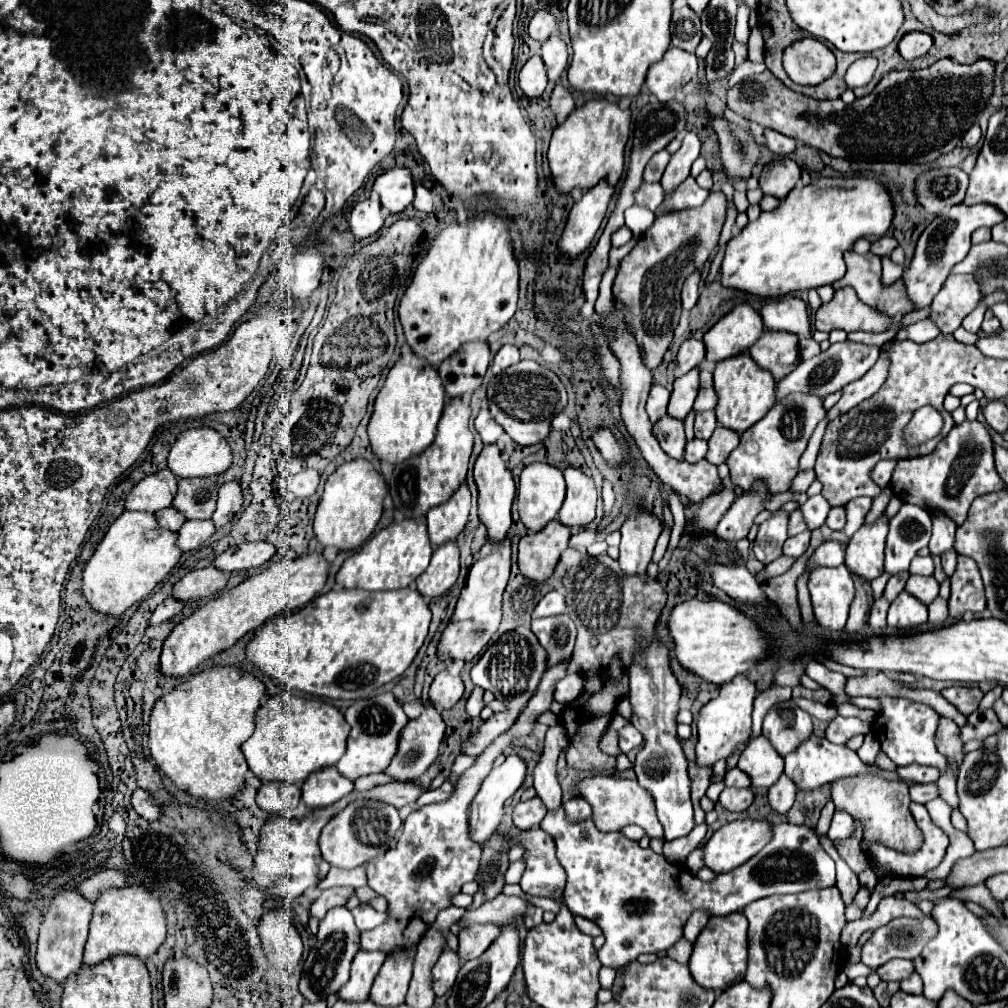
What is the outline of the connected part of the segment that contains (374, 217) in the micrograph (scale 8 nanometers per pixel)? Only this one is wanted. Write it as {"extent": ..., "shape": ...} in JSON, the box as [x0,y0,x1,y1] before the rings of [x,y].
{"extent":[350,194,384,238],"shape":[[[372,194],[370,198],[358,202],[352,212],[350,212],[350,232],[356,236],[356,238],[368,238],[368,236],[374,236],[382,224],[384,224],[384,216],[382,216],[382,206],[380,206],[380,200],[376,194]]]}

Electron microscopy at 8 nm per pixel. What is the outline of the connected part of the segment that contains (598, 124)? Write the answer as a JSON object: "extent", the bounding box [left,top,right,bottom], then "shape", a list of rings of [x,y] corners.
{"extent":[548,98,630,194],"shape":[[[604,98],[590,100],[582,108],[576,108],[566,122],[562,122],[554,132],[548,148],[548,166],[552,172],[552,182],[558,190],[558,194],[570,194],[574,188],[590,190],[600,180],[606,180],[610,186],[614,186],[624,170],[624,146],[630,136],[630,110],[620,110],[616,102],[608,102]]]}

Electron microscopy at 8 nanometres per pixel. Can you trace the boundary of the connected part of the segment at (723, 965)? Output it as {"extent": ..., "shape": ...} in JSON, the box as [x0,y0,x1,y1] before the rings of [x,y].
{"extent":[688,912,748,992],"shape":[[[742,912],[726,914],[724,918],[712,916],[706,928],[698,934],[688,962],[694,982],[706,990],[722,992],[734,982],[740,982],[746,974],[746,948],[748,948],[748,920]]]}

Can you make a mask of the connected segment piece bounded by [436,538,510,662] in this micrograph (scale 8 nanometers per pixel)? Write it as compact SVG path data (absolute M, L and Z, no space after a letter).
M506 538L500 544L486 542L480 554L476 554L476 560L468 572L466 588L458 598L452 620L440 636L438 650L436 650L438 660L472 662L476 656L480 656L486 650L502 620L502 592L506 588L508 576L510 576L510 540Z

